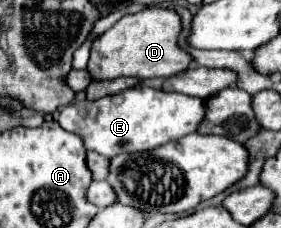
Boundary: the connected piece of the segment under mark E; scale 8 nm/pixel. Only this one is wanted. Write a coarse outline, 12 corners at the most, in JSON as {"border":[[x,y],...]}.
{"border":[[132,87],[58,123],[110,159],[196,131],[202,99]]}

